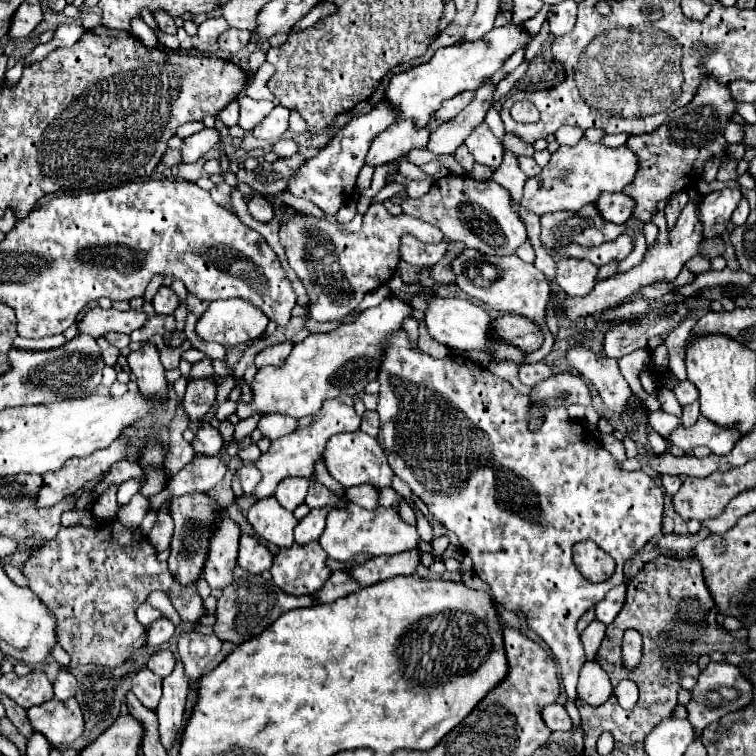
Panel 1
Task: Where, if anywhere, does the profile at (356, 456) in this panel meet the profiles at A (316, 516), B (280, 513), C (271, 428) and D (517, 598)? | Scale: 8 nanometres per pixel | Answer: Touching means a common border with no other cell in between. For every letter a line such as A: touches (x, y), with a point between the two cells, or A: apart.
A: apart
B: apart
C: apart
D: touches (385, 455)

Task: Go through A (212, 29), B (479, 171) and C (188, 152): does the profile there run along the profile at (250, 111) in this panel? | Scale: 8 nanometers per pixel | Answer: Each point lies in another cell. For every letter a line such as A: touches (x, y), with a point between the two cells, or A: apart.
A: apart
B: apart
C: apart

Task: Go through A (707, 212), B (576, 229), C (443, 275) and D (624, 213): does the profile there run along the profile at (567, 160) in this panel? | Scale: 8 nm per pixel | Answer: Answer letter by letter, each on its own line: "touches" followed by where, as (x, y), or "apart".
A: apart
B: touches (567, 210)
C: apart
D: touches (606, 192)

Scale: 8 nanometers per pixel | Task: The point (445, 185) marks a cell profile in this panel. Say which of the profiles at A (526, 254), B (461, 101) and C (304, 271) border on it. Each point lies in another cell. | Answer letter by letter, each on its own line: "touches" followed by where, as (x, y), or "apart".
A: touches (520, 244)
B: apart
C: touches (425, 221)

